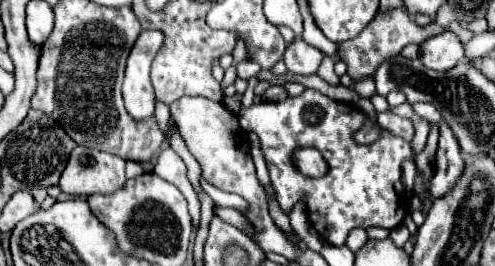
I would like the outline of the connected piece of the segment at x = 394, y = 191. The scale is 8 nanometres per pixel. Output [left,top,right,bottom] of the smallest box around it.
[239,89,411,247]

